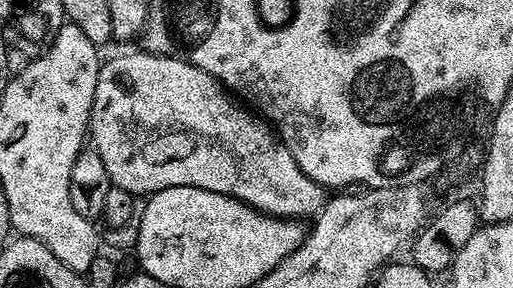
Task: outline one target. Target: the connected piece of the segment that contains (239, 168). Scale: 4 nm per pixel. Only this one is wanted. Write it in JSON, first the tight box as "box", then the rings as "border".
{"box":[89,50,327,219],"border":[[[137,50],[100,65],[89,130],[112,185],[144,196],[169,187],[205,188],[229,195],[270,217],[298,219],[318,214],[327,199],[324,187],[301,172],[270,123],[245,107],[215,77],[188,59],[175,57]]]}

